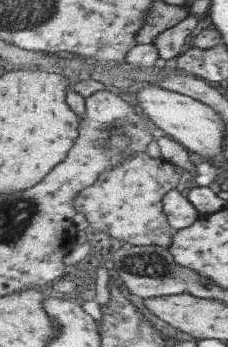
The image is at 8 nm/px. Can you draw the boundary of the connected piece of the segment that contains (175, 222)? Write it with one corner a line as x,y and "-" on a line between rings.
176,189
170,190
164,196
163,202
168,221
177,230
190,227
198,217
202,217
185,192
176,191

